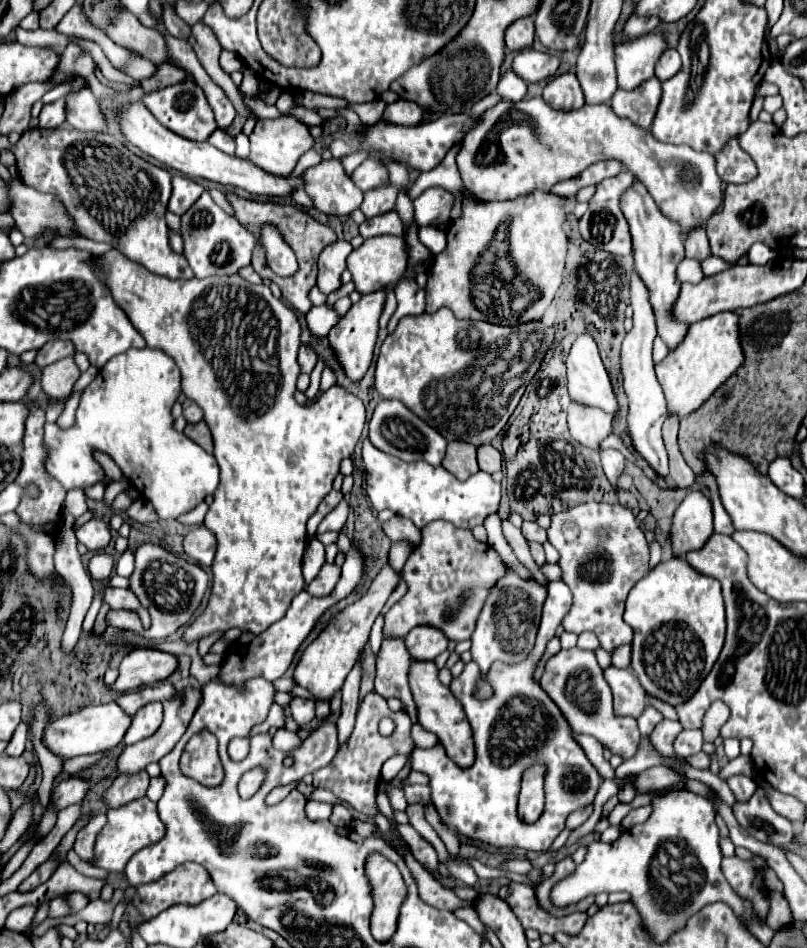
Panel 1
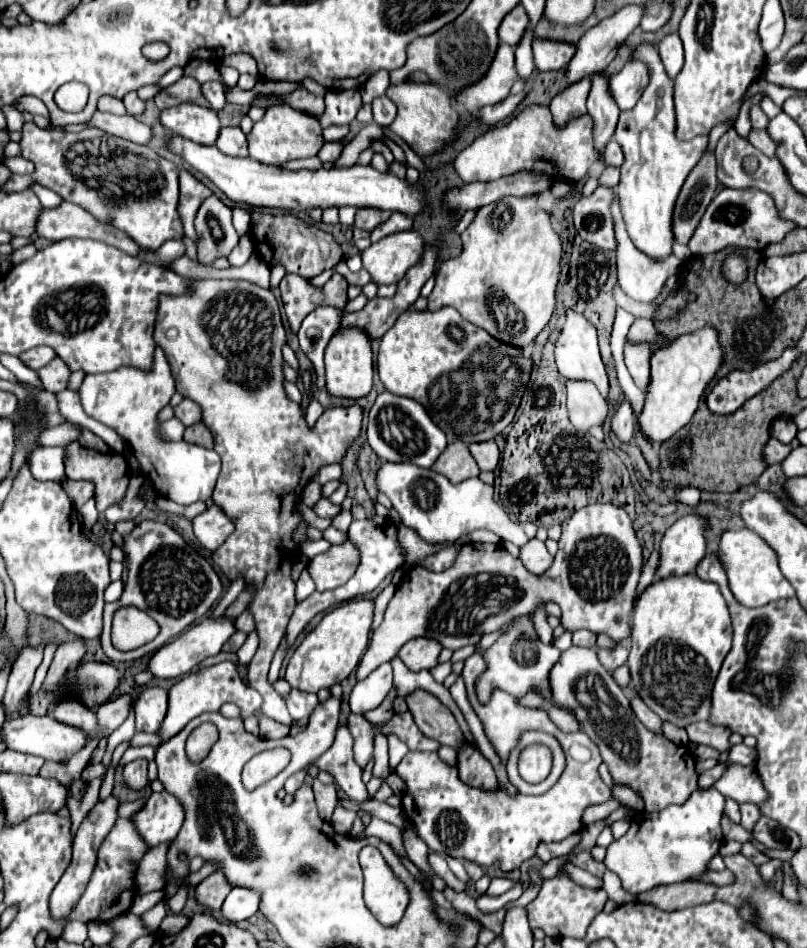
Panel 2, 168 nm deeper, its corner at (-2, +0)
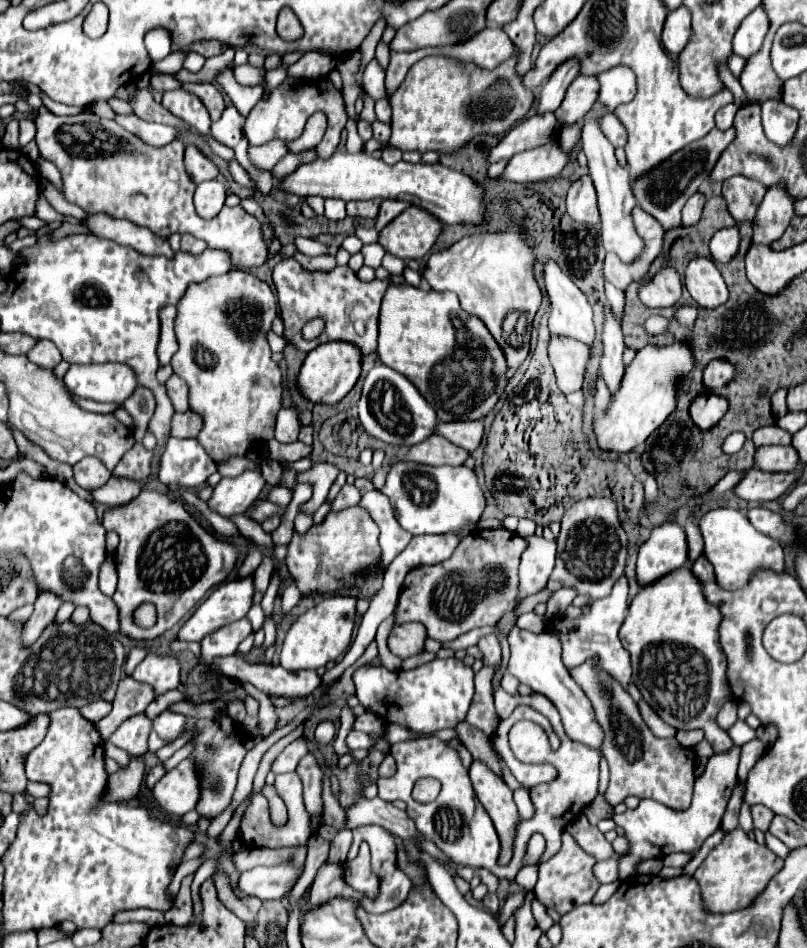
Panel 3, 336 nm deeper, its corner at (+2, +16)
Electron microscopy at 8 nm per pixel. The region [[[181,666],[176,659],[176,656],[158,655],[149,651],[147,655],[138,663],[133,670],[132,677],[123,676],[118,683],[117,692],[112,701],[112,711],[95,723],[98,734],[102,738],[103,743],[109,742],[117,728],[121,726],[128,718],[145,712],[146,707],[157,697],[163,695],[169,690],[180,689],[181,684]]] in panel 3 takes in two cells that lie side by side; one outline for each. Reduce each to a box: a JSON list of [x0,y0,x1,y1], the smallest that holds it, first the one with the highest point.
[[132,651,181,696],[95,676,156,743]]

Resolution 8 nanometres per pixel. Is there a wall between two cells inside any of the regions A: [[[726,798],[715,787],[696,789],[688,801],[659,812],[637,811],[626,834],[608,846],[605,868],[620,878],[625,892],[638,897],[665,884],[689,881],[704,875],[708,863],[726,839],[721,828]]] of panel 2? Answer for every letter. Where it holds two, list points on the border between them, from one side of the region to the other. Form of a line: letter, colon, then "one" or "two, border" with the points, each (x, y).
A: one

